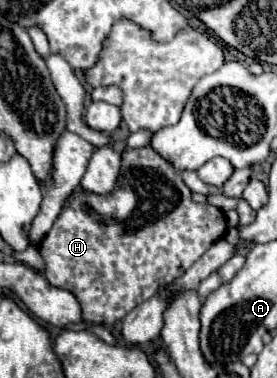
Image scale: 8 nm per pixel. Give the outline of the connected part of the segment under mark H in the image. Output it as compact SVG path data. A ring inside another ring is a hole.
M144 146L122 154L118 188L110 196L98 196L82 190L74 192L40 244L44 276L52 286L68 290L78 298L84 322L114 324L136 304L152 298L160 284L168 284L182 276L210 248L212 242L224 236L224 232L224 212L208 202L194 202L188 186L182 182L172 164L162 160L150 146Z

